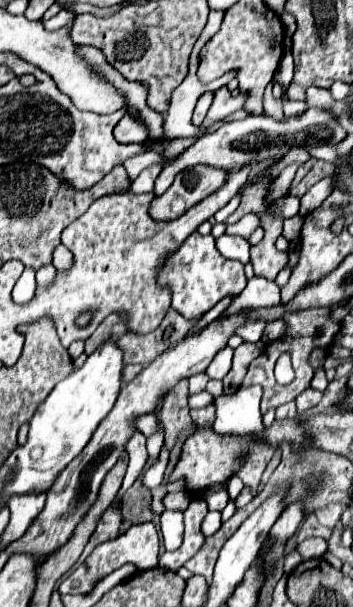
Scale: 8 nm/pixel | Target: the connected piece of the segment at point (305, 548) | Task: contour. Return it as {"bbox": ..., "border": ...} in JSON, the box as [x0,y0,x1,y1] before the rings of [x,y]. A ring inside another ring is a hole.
{"bbox":[297,537,327,559],"border":[[[309,537],[303,543],[297,545],[297,551],[303,555],[303,559],[311,559],[311,557],[321,557],[327,551],[327,541],[319,539],[319,537]]]}

